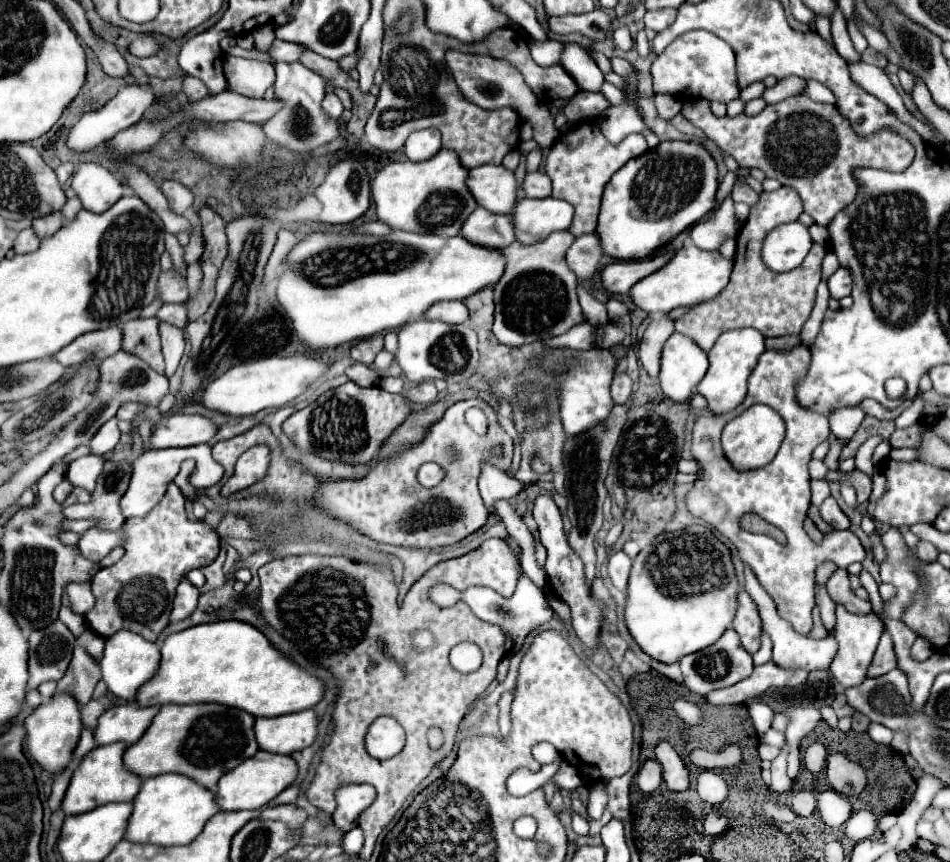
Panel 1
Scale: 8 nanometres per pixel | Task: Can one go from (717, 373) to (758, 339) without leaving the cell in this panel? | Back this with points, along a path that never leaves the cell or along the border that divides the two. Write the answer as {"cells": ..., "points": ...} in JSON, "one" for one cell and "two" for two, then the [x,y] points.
{"cells":"one","points":[[721,352]]}

